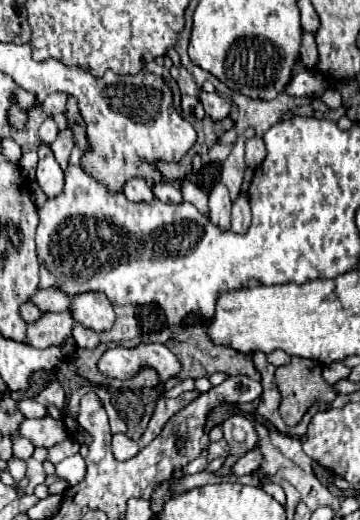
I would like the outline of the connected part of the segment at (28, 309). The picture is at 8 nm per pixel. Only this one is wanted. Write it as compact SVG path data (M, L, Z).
M27 301L27 303L23 303L21 305L21 309L19 309L19 313L21 313L21 317L23 317L23 321L25 323L33 323L33 321L37 321L43 313L31 303L31 301Z

